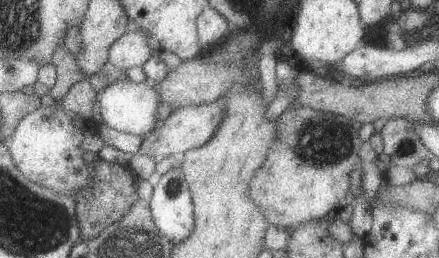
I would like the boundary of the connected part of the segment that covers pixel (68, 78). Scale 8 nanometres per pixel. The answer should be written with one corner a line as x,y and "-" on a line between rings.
59,44
51,56
51,64
56,70
55,84
48,90
48,95
55,105
61,106
63,96
76,82
86,77
79,72
79,66
75,64
75,58
63,44

